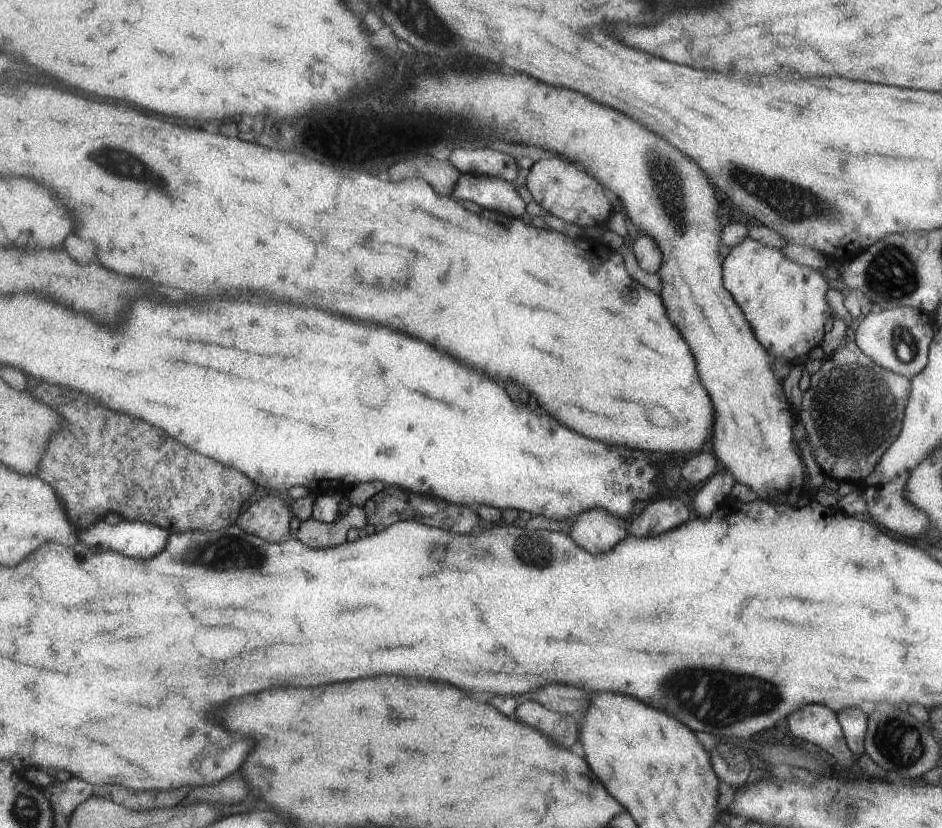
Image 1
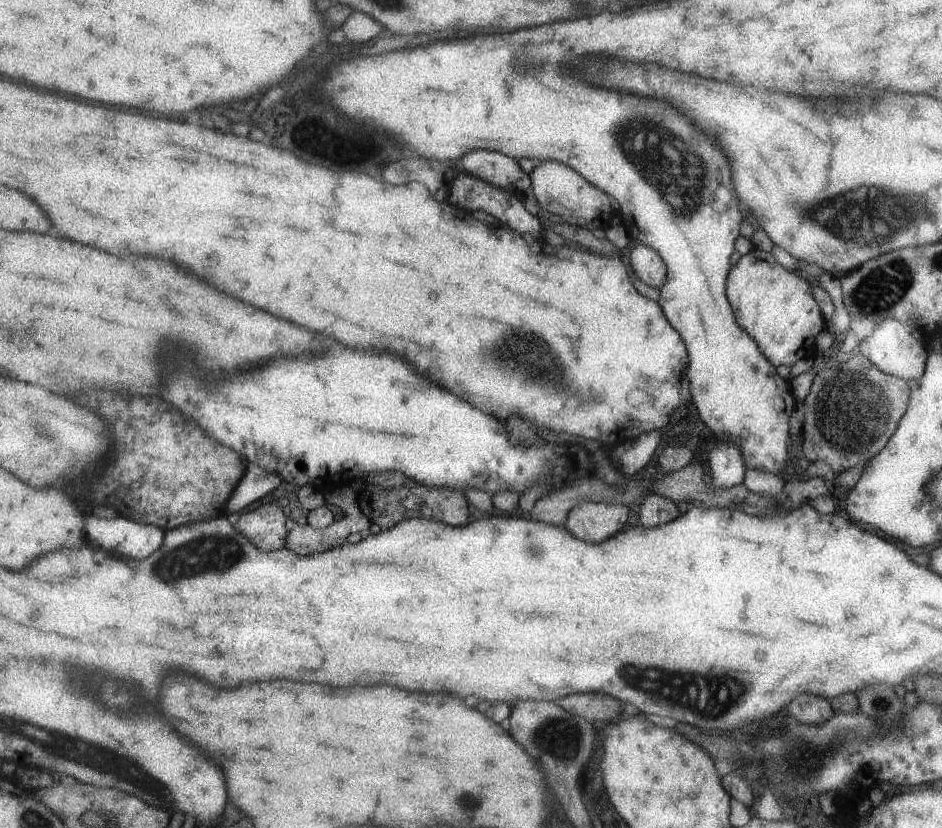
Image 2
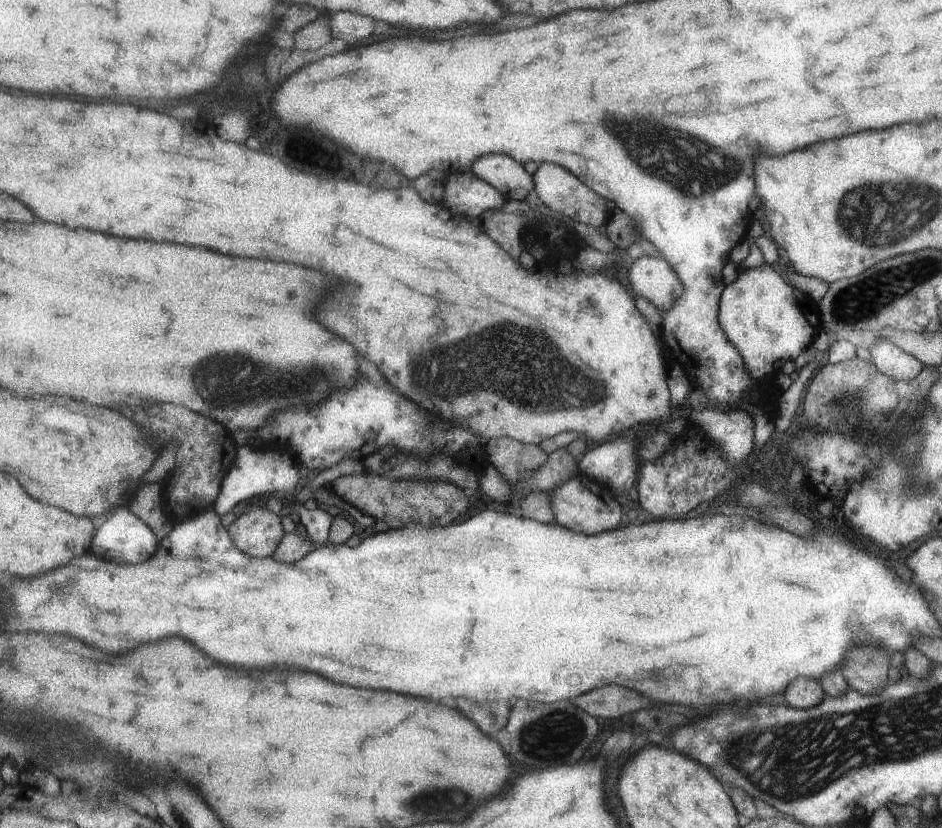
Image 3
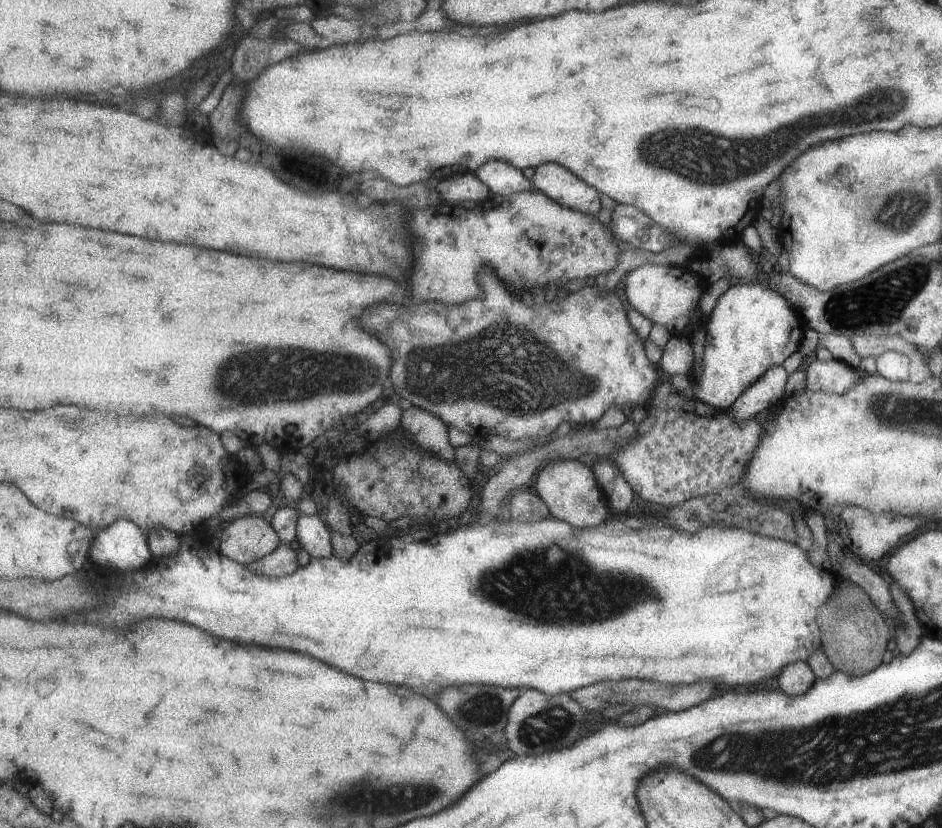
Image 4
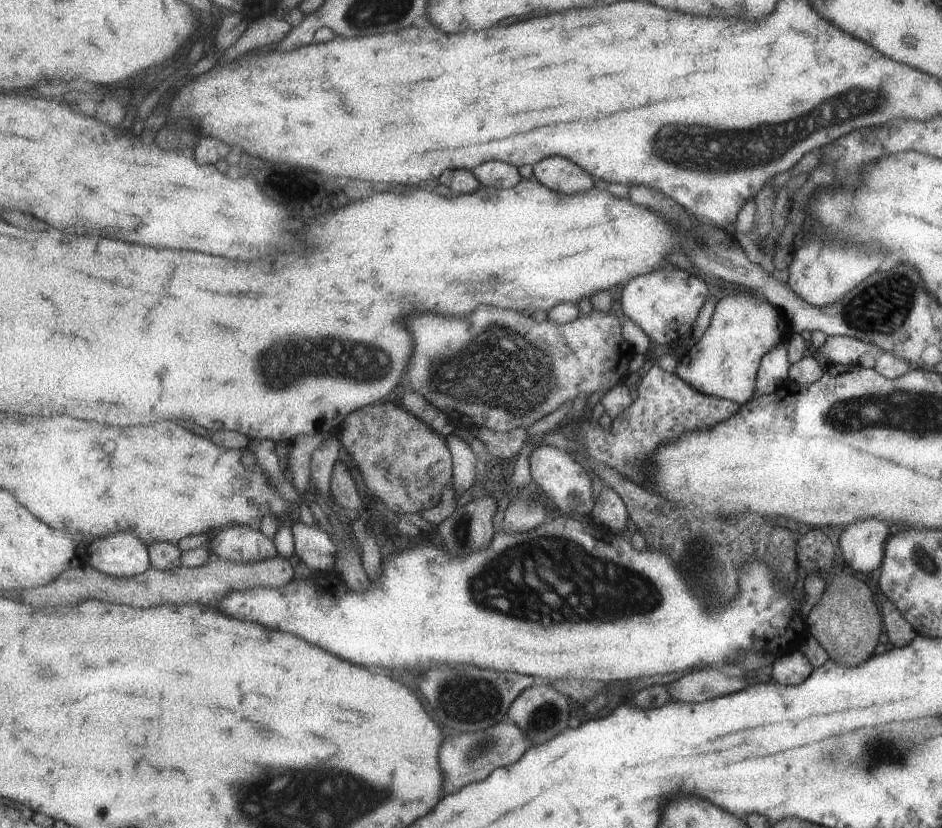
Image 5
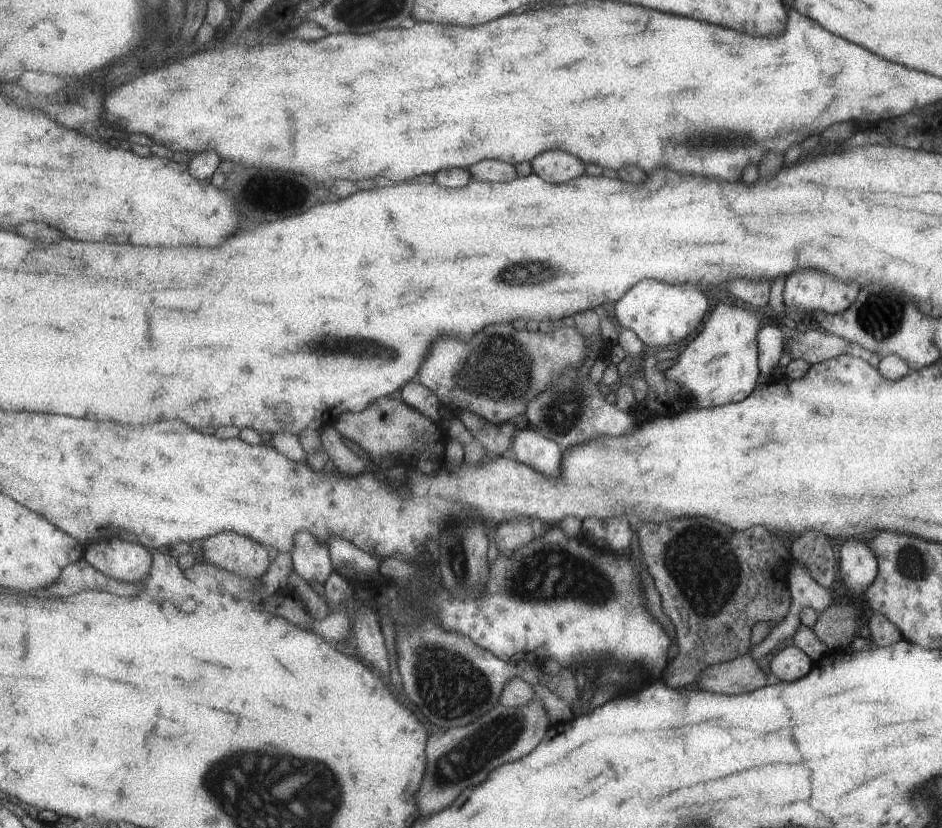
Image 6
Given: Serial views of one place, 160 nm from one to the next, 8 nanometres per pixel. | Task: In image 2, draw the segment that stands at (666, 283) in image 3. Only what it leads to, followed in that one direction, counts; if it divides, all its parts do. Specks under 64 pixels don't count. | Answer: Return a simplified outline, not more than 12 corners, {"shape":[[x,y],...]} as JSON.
{"shape":[[636,243],[631,252],[635,276],[659,290],[667,267],[657,251]]}

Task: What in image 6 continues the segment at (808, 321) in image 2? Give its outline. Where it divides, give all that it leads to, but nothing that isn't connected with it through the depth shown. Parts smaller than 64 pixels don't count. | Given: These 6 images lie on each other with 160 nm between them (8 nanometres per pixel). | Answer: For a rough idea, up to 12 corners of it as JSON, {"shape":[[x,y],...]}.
{"shape":[[719,300],[664,370],[685,409],[743,401],[766,311]]}

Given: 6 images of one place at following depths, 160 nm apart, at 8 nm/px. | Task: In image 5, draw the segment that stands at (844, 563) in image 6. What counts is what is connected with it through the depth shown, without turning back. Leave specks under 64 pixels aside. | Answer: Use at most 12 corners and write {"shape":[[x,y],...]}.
{"shape":[[887,522],[847,525],[838,538],[850,569],[881,564]]}

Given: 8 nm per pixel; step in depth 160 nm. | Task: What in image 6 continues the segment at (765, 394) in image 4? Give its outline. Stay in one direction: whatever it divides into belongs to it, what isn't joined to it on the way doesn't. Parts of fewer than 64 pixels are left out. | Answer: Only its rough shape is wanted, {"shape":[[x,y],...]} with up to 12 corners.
{"shape":[[763,325],[756,334],[762,381],[779,375],[785,340],[780,328]]}

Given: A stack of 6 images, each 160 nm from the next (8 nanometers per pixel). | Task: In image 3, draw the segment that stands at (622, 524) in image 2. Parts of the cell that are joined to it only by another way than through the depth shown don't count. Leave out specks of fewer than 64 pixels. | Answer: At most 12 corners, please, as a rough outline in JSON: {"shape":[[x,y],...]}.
{"shape":[[579,472],[550,492],[556,522],[596,535],[621,524],[608,485]]}

